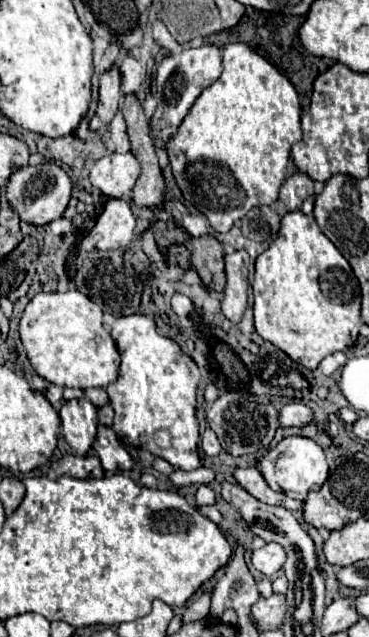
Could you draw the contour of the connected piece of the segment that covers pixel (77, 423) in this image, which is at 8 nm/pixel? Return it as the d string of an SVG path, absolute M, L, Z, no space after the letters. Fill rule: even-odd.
M87 399L65 401L59 409L61 423L65 425L65 441L77 455L85 455L97 431L97 407Z

